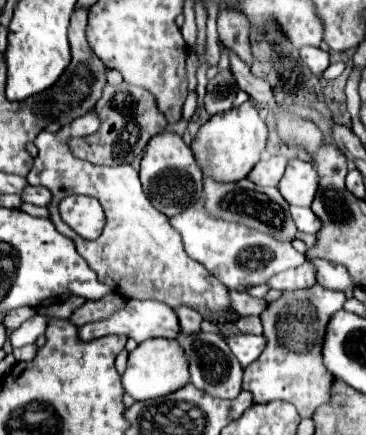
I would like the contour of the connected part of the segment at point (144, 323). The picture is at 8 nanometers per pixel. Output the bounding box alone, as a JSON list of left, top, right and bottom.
[79,300,181,342]

